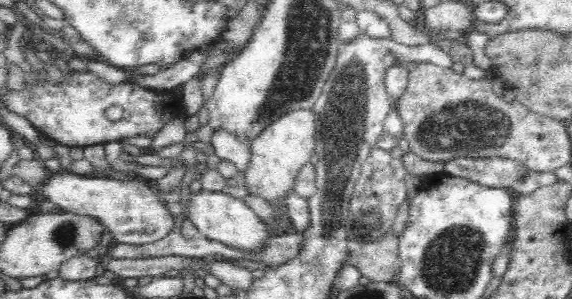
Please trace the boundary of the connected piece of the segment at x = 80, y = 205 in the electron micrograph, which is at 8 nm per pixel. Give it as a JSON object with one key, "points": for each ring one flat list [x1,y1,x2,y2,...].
{"points":[[62,171,51,174,41,185,41,197,57,205,61,211,97,218,113,236,115,243,143,245,153,243,176,229,177,221,171,216,164,201,147,187,143,179,114,181,85,177]]}

